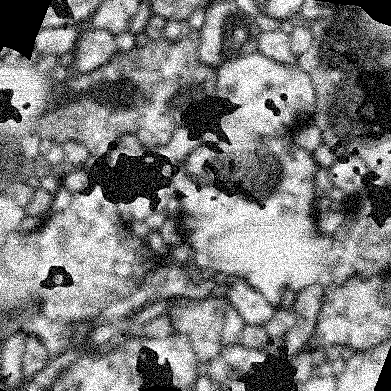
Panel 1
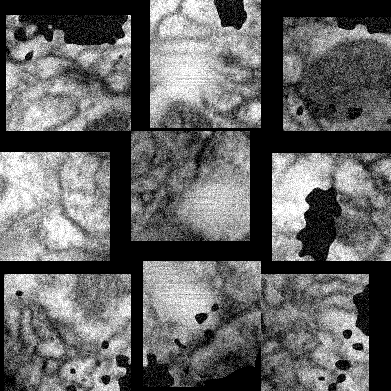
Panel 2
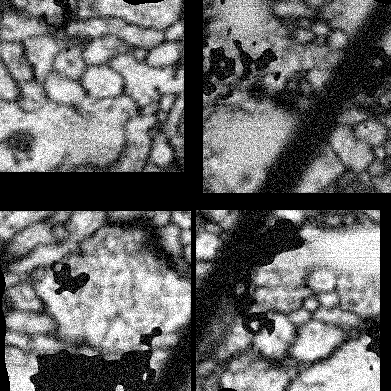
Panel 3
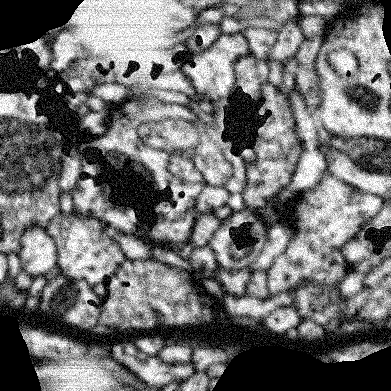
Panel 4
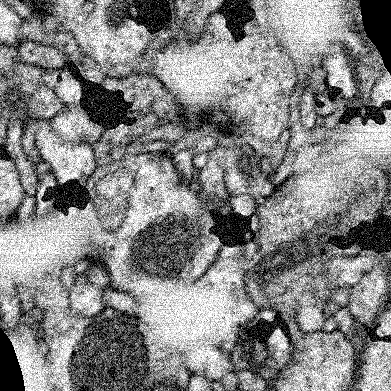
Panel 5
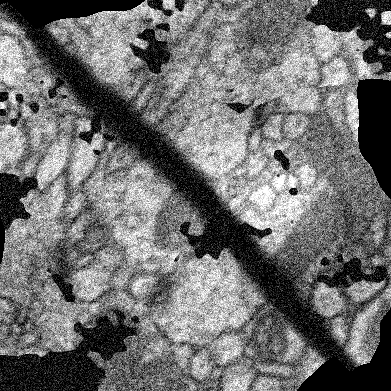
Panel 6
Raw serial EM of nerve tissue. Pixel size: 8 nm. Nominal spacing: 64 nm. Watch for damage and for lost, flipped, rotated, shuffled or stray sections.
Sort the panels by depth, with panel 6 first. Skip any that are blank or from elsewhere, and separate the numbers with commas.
6, 1, 3, 5, 2, 4

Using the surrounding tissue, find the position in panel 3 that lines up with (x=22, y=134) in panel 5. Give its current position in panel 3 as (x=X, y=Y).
(x=98, y=35)

